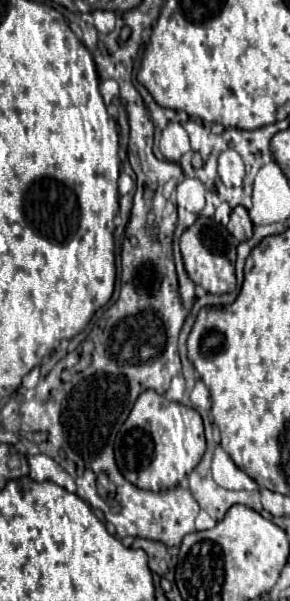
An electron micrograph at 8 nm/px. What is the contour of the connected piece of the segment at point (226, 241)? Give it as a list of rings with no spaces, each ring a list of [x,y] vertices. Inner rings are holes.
[[[199,217],[185,233],[181,235],[181,253],[185,261],[187,275],[205,291],[219,295],[235,289],[235,257],[237,257],[239,241],[227,231],[227,227],[215,223],[209,217]]]

